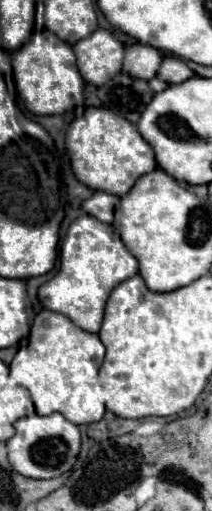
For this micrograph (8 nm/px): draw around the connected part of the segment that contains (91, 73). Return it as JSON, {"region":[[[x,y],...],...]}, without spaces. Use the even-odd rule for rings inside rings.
{"region":[[[95,30],[75,46],[77,68],[85,82],[93,86],[107,84],[123,66],[123,44],[109,30]]]}

